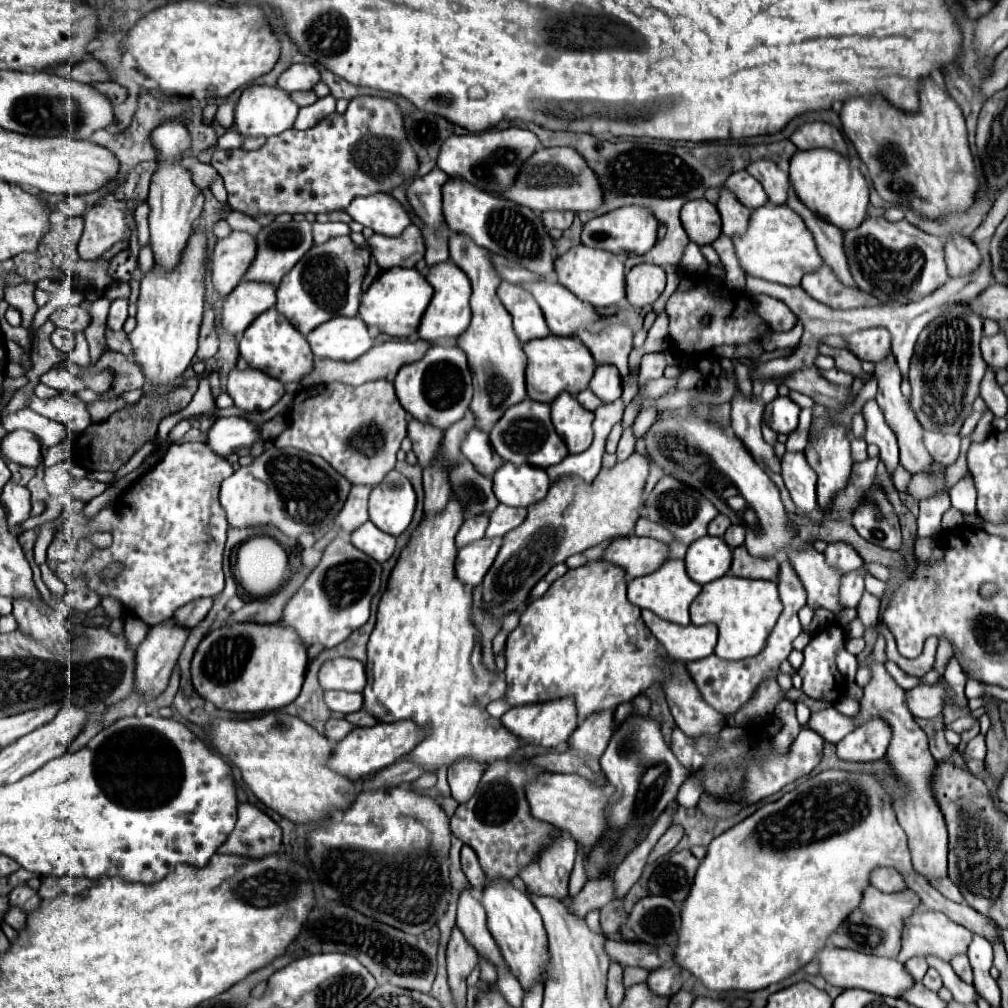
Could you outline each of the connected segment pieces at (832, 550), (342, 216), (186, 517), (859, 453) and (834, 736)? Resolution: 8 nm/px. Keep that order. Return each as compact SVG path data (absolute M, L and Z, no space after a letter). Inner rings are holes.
M829 543L827 549L823 551L823 555L825 555L825 563L839 569L841 573L859 571L863 567L863 559L847 543Z
M331 211L331 213L317 215L317 221L321 221L321 223L325 223L325 221L341 221L341 223L349 223L351 217L349 217L345 211Z
M171 443L165 457L117 497L115 511L119 515L119 523L113 529L113 543L107 549L95 549L85 561L83 573L87 587L99 597L117 599L127 613L139 617L149 627L171 619L175 609L195 599L219 595L223 591L221 559L229 529L225 511L219 503L219 487L229 475L233 475L233 467L227 459L211 451L207 443ZM113 561L123 563L125 569L117 581L103 583L97 579L97 573Z
M851 429L847 431L847 437L849 437L849 443L851 443L851 457L853 457L853 461L857 461L857 463L865 461L867 459L867 443L861 437L855 437Z
M827 707L827 709L813 713L807 727L813 729L815 733L819 733L825 741L837 743L841 737L845 737L847 733L851 733L855 729L855 725L849 725L849 721L851 721L851 717L839 715L835 711L835 707Z

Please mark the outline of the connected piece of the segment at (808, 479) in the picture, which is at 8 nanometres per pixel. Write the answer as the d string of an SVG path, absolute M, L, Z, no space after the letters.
M785 453L781 459L781 475L783 481L791 493L793 503L805 511L811 513L817 509L817 497L815 497L815 473L805 461L805 453Z

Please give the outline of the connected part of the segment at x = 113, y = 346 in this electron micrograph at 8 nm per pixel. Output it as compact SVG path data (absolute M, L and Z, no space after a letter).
M107 327L105 329L105 339L107 339L107 347L111 351L119 351L119 353L131 357L131 349L129 349L129 341L127 341L125 331L113 331L111 327Z

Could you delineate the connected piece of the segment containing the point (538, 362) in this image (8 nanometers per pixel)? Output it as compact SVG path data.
M549 335L543 339L533 339L523 345L523 351L527 355L525 377L531 399L541 403L551 403L563 391L577 395L589 387L589 381L595 371L595 361L593 357L589 357L589 349L581 341L577 341L577 337Z

